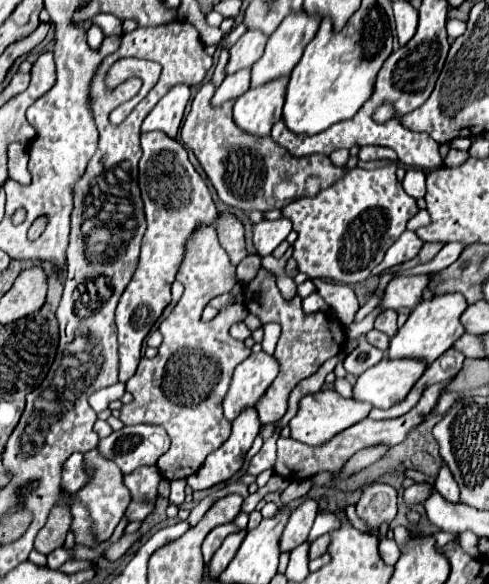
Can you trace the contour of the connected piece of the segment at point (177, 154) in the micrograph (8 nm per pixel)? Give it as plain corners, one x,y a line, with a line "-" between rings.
165,133
163,143
147,143
147,149
143,149
143,157
139,161
139,189
145,205
147,231
143,235
137,271
121,295
115,313
119,333
119,381
127,381
135,375
143,339
171,301
171,283
175,281
175,273
183,257
185,239
197,223
209,225
217,217
211,193
191,165
187,149

